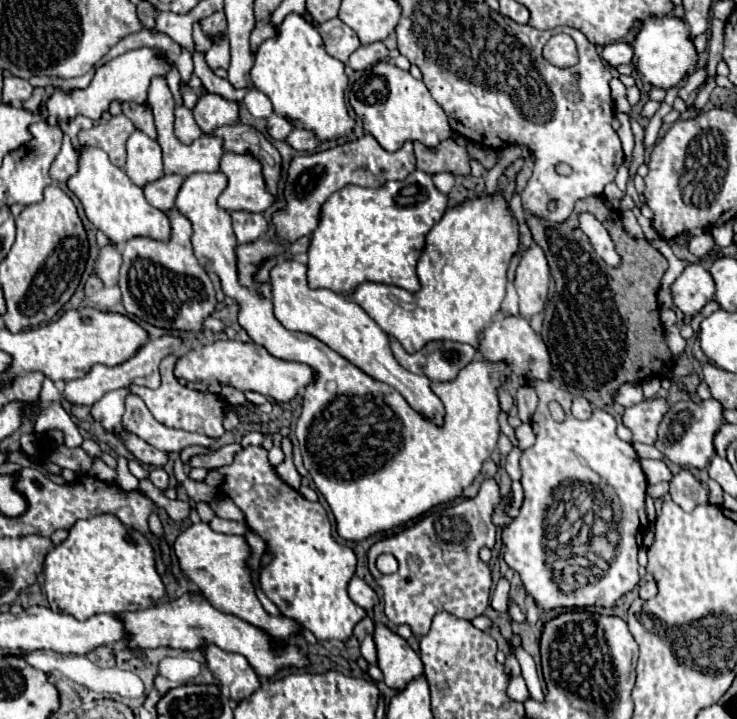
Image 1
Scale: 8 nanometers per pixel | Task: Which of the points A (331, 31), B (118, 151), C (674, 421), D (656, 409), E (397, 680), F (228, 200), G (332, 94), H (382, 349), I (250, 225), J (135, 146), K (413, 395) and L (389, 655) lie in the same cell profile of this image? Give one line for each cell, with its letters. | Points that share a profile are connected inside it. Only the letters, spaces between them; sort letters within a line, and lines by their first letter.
A
B
C
D
E L
F
G
H K
I
J

